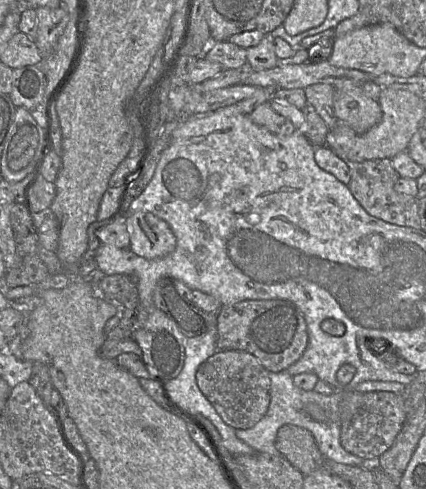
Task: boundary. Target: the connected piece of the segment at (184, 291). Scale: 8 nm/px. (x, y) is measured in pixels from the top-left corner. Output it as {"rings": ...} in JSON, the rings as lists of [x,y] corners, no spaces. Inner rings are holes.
{"rings":[[[172,277],[158,280],[153,291],[155,308],[163,311],[186,338],[213,333],[217,340],[218,313],[200,309],[192,299],[192,290]]]}

